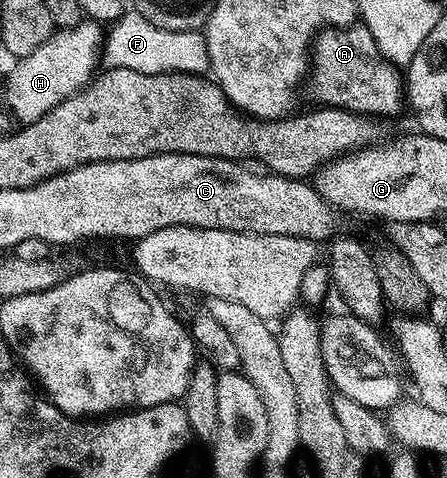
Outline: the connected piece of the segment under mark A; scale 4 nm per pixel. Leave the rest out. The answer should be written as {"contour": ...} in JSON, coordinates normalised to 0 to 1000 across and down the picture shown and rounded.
{"contour":[[[808,50],[772,59],[740,59],[718,65],[698,90],[698,144],[689,155],[694,197],[714,224],[754,222],[758,230],[779,230],[787,238],[814,238],[830,247],[864,251],[870,238],[904,222],[904,163],[893,140],[857,123],[832,67]]]}

